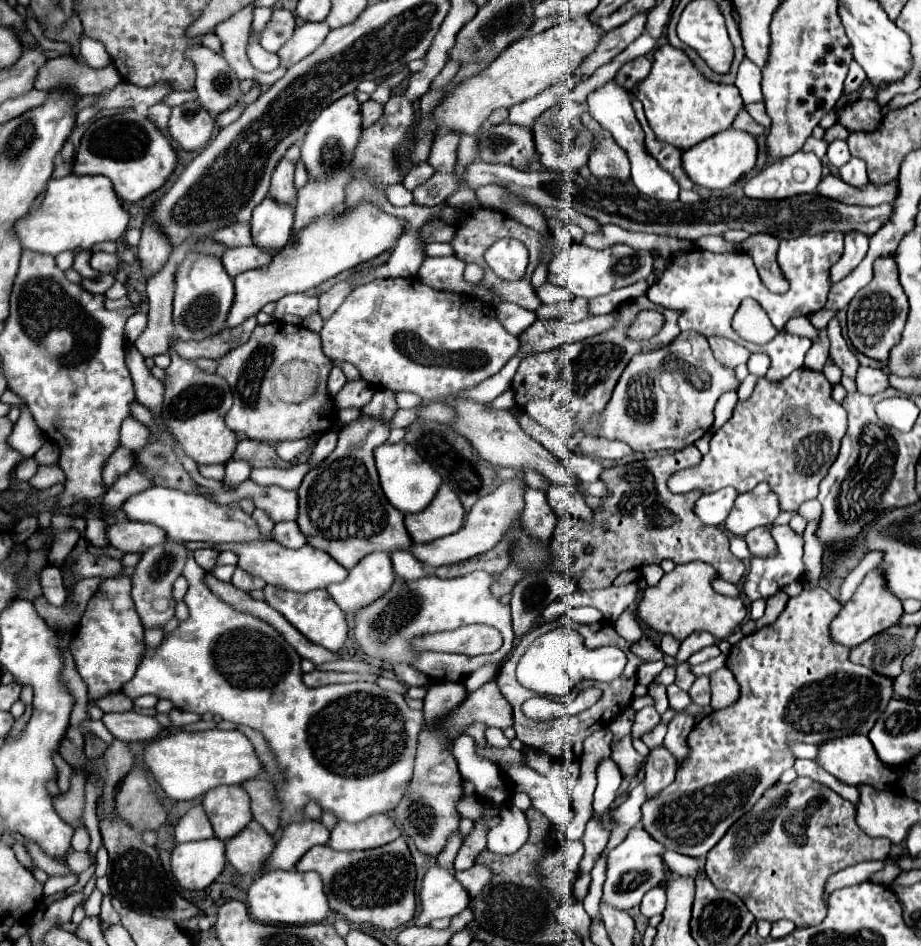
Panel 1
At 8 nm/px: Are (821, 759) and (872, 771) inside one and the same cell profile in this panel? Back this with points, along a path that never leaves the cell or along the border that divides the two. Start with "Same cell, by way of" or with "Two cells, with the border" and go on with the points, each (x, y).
Same cell, by way of (847, 763)

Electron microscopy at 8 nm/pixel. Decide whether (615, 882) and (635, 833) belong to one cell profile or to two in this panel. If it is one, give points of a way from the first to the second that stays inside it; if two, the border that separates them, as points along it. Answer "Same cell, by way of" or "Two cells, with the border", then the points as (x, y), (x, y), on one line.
Same cell, by way of (614, 875), (630, 861)

